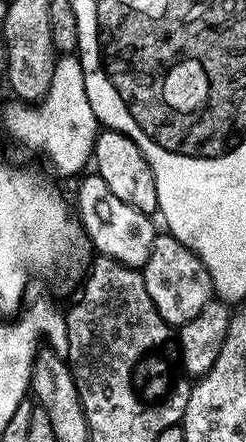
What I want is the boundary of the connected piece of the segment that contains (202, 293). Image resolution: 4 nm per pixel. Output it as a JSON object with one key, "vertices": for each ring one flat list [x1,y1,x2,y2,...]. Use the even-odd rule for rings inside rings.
{"vertices":[[156,235,153,250,141,271,145,290,149,290,149,298,153,298,153,306,157,306,166,324,178,326,189,322,189,318,197,318,197,314,201,314,201,310,213,299,213,285,207,267,176,236]]}

